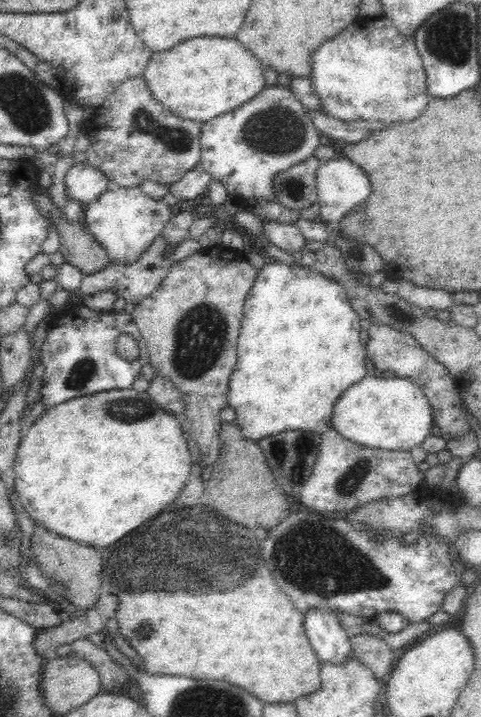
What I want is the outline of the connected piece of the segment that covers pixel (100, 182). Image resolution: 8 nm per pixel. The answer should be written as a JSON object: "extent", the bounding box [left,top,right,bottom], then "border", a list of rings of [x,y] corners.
{"extent":[65,160,112,205],"border":[[[87,160],[73,164],[65,175],[65,184],[67,196],[86,205],[112,187],[108,175],[90,165]]]}

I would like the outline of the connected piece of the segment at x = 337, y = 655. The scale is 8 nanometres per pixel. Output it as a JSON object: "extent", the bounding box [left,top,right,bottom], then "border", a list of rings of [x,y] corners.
{"extent":[303,608,353,662],"border":[[[308,608],[303,616],[304,634],[320,662],[342,662],[353,650],[349,637],[333,613]]]}

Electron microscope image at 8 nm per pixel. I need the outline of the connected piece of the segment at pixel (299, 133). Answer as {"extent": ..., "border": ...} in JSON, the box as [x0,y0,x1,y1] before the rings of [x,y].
{"extent":[201,87,320,202],"border":[[[266,87],[255,98],[244,102],[240,107],[201,123],[201,160],[212,179],[224,184],[230,198],[236,196],[256,198],[271,202],[270,179],[273,174],[290,168],[293,164],[312,157],[320,141],[320,133],[312,125],[307,109],[302,107],[296,96],[286,88]]]}

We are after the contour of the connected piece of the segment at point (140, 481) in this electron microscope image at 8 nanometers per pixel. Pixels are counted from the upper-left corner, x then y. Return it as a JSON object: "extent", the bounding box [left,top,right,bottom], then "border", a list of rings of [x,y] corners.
{"extent":[14,387,192,550],"border":[[[132,387],[127,389],[112,389],[96,394],[88,394],[78,398],[70,398],[62,404],[52,406],[36,419],[34,424],[25,429],[18,446],[18,452],[14,462],[15,466],[15,487],[18,491],[20,502],[24,509],[30,513],[34,522],[40,522],[51,531],[56,531],[64,537],[68,537],[76,542],[88,546],[94,546],[101,550],[106,546],[111,546],[124,536],[136,530],[136,526],[144,524],[148,518],[156,516],[168,502],[178,498],[180,491],[186,486],[190,470],[192,470],[192,456],[188,449],[188,441],[182,431],[182,417],[172,414],[152,398],[148,391],[140,392]]]}

